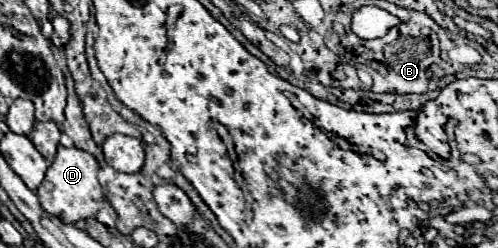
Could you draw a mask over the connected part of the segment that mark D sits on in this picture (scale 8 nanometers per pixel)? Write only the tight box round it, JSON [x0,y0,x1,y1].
[36,147,104,223]

